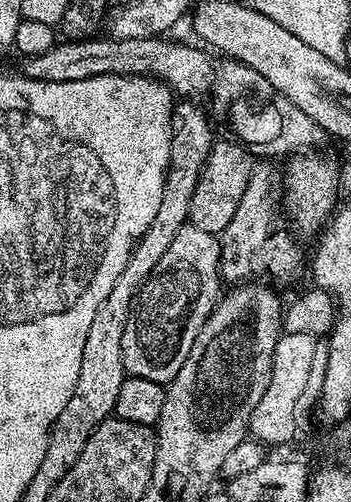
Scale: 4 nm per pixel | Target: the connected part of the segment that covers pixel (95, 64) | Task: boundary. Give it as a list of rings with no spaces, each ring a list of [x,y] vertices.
[[[165,36],[143,40],[97,37],[61,40],[39,56],[22,57],[20,73],[31,80],[44,82],[87,80],[104,74],[143,74],[164,82],[177,96],[197,96],[193,94],[205,94],[210,90],[213,93],[212,117],[216,121],[218,118],[233,133],[230,135],[246,147],[269,146],[277,138],[278,150],[287,156],[292,152],[321,148],[327,141],[324,128],[315,124],[307,112],[299,112],[299,108],[295,108],[295,104],[291,104],[279,88],[259,76],[255,68],[247,68],[242,62],[221,60],[216,66],[200,45],[184,46],[181,42],[168,42],[170,39]]]

